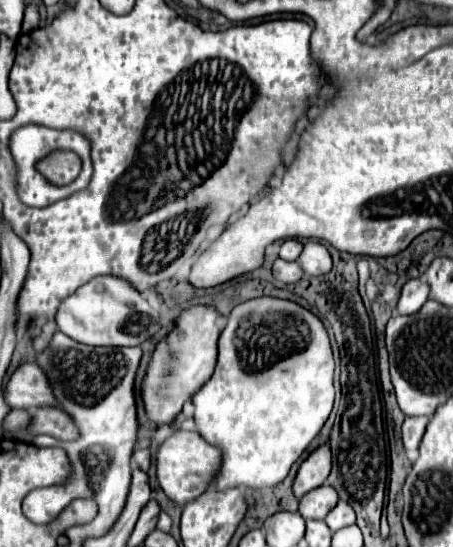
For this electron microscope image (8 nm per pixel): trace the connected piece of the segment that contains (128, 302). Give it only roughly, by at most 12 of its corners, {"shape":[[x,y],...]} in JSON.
{"shape":[[99,276],[55,322],[89,346],[141,346],[159,312],[129,282]]}

